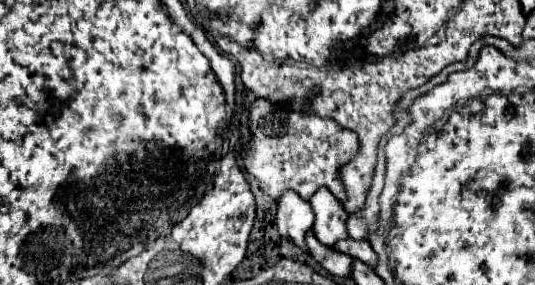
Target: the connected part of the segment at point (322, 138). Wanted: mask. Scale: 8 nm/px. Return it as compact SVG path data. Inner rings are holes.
M256 99L250 107L248 113L248 129L250 129L250 141L242 145L244 153L244 167L246 171L260 183L260 189L270 195L272 201L280 201L284 191L296 191L304 201L310 201L314 191L320 187L330 189L330 193L344 201L346 199L346 189L340 179L340 169L358 153L358 135L350 129L340 127L334 119L324 119L314 113L304 113L304 111L290 111L286 105L276 105L270 99Z

